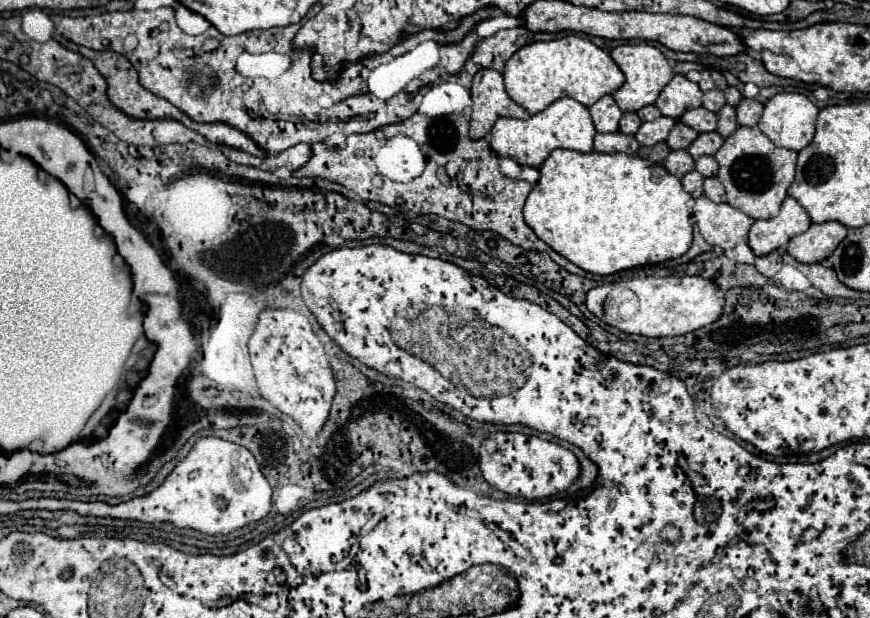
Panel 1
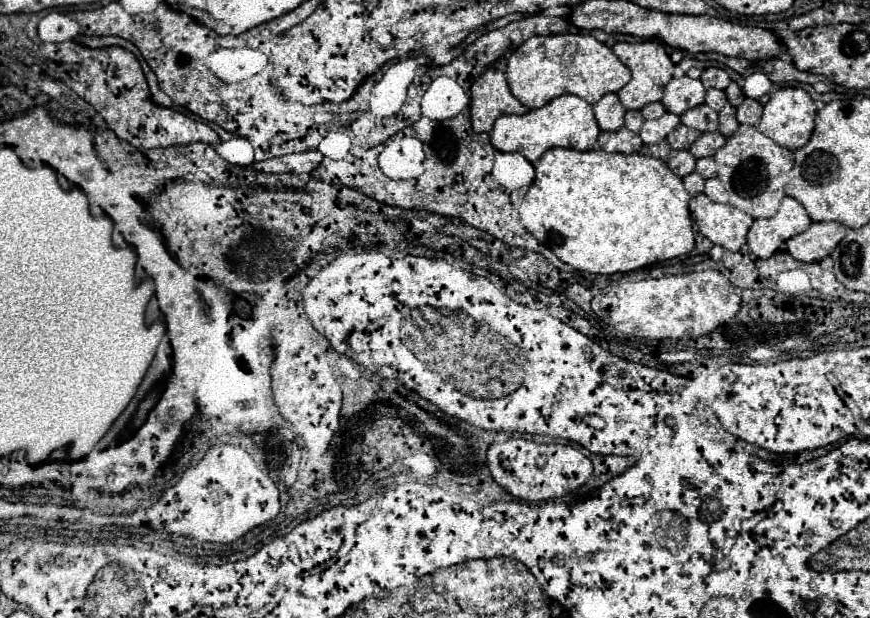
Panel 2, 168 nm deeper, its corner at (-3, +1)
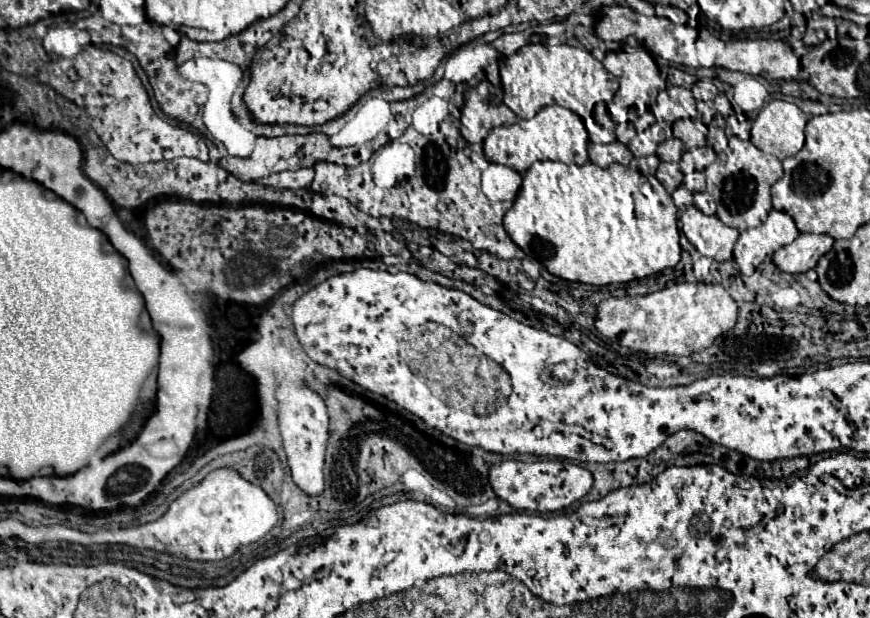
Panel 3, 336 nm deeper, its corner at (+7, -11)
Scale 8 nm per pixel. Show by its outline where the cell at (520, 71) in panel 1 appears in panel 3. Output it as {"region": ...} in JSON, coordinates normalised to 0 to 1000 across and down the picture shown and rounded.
{"region":[[[603,73],[592,89],[583,92],[575,104],[574,115],[580,150],[578,167],[597,193],[610,193],[629,170],[645,170],[668,189],[675,189],[684,167],[702,165],[711,142],[711,129],[693,108],[691,99],[686,99],[677,83],[656,73]]]}

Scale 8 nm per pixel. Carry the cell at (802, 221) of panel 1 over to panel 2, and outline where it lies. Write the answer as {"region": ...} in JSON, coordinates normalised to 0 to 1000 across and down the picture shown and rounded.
{"region":[[[902,319],[891,351],[866,358],[861,380],[859,380],[859,393],[872,419],[882,419],[905,387],[923,377],[930,364],[932,364],[932,354],[925,335],[916,322]]]}

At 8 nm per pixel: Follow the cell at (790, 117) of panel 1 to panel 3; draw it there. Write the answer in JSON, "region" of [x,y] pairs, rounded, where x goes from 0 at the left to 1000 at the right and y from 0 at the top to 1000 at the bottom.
{"region":[[[891,160],[866,194],[862,228],[875,244],[900,261],[923,241],[928,197],[928,188],[914,167]]]}

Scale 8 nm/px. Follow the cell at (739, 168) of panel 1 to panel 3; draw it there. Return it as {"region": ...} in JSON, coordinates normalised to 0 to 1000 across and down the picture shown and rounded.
{"region":[[[838,222],[838,241],[840,244],[833,251],[833,257],[824,254],[824,261],[810,273],[813,312],[824,328],[824,351],[833,364],[854,374],[870,367],[882,354],[884,341],[889,338],[884,306],[900,286],[900,270],[895,257],[870,241],[863,228],[852,228],[849,222]]]}

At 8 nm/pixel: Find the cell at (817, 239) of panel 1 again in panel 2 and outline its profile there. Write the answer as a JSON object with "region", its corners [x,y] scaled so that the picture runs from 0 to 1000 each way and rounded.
{"region":[[[962,358],[932,361],[932,367],[905,390],[905,406],[925,426],[948,419],[971,383],[974,367]]]}

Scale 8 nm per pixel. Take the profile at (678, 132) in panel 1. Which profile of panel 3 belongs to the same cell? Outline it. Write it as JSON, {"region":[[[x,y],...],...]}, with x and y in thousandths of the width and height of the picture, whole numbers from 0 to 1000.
{"region":[[[767,225],[755,238],[755,254],[760,261],[774,261],[780,264],[785,251],[785,231],[780,225]]]}

